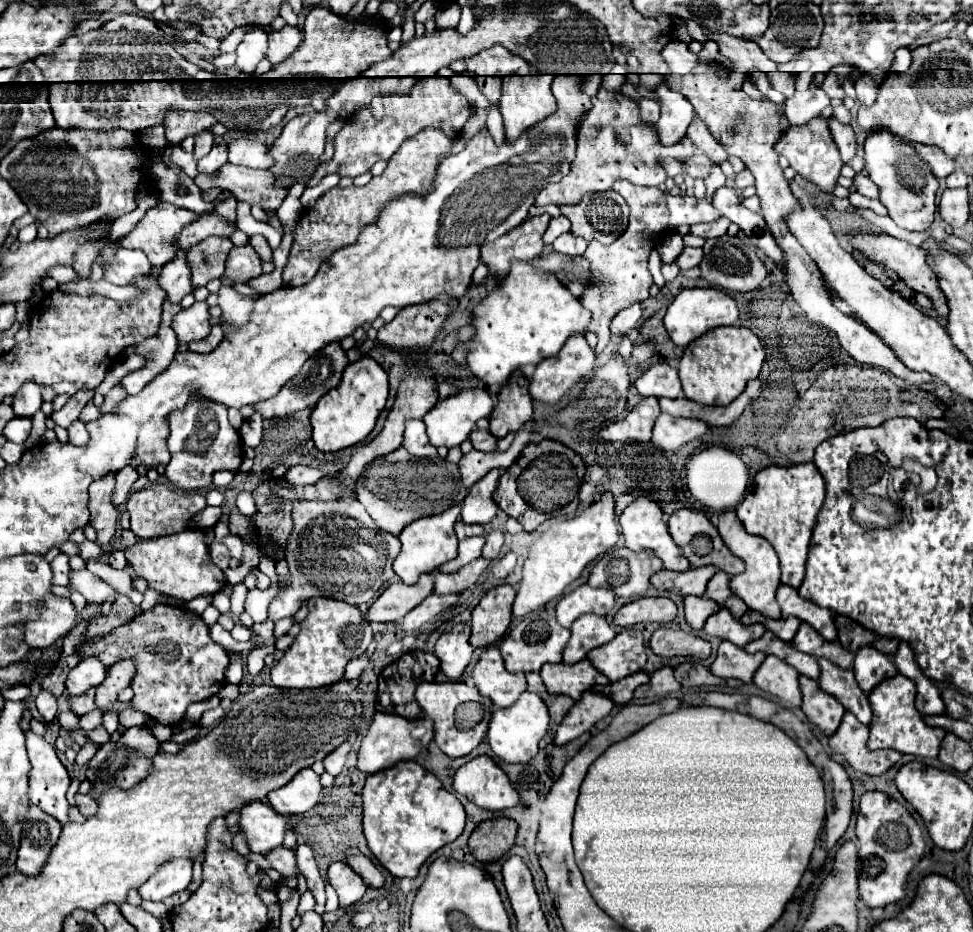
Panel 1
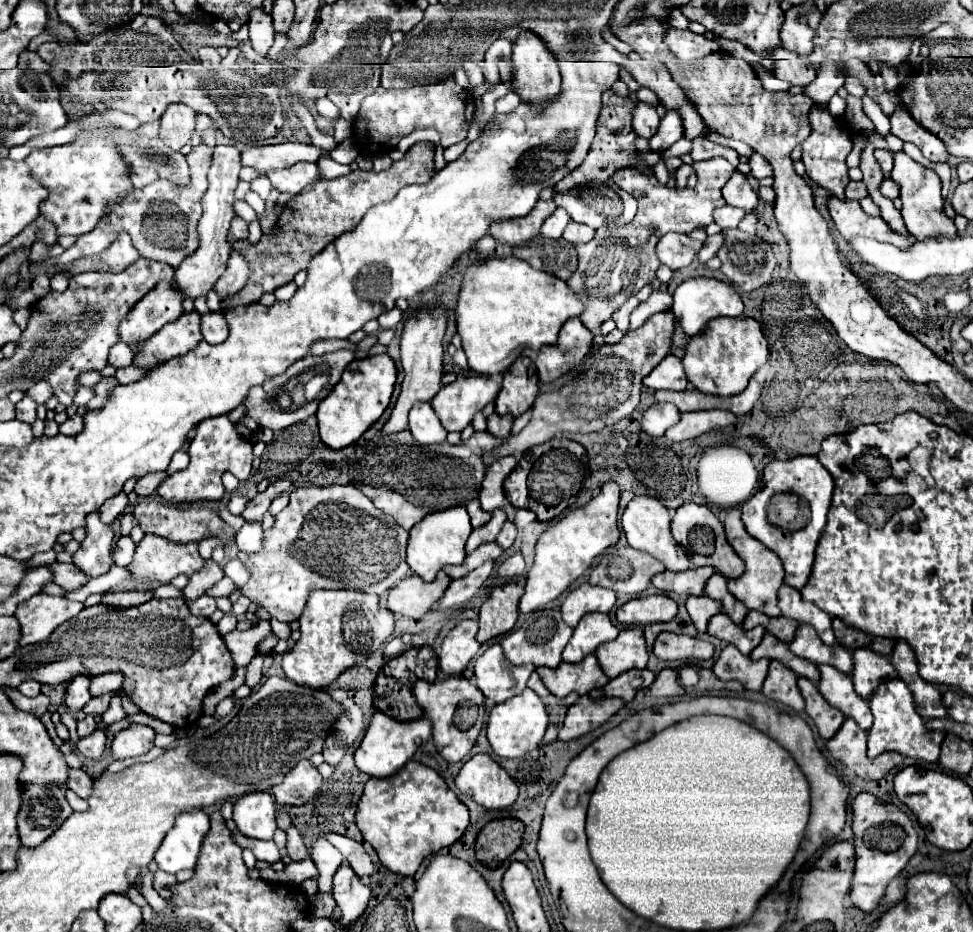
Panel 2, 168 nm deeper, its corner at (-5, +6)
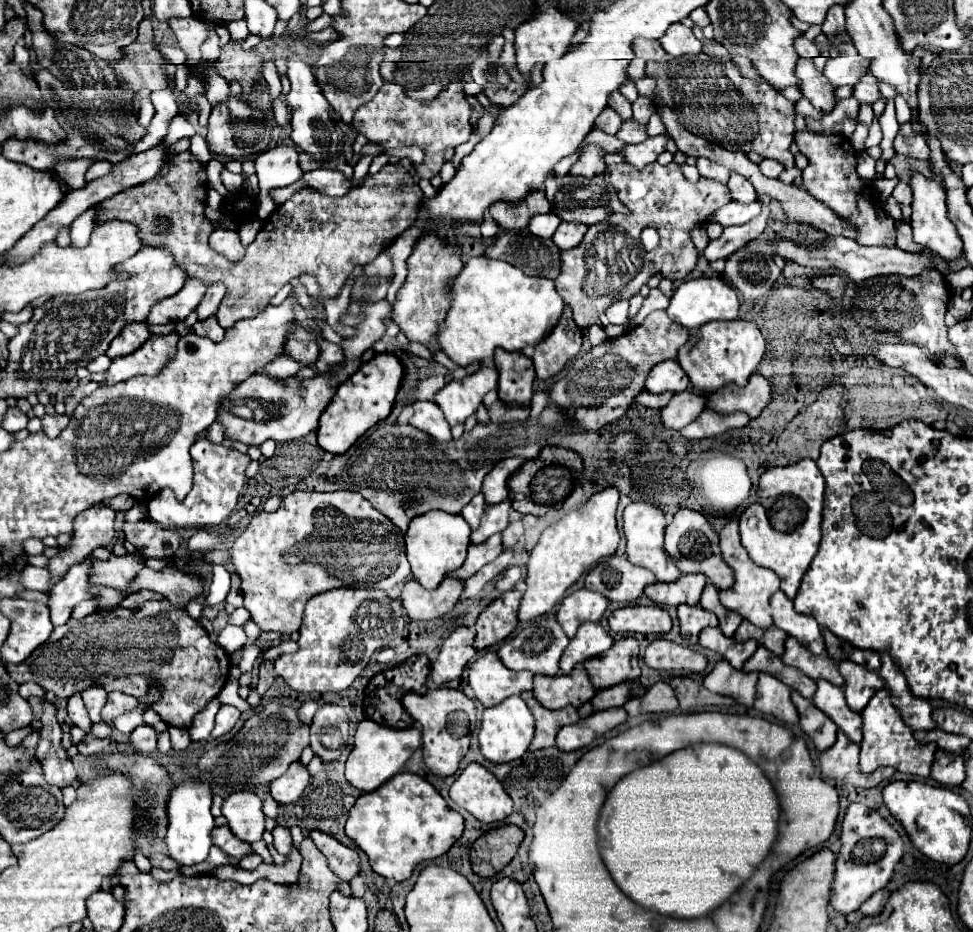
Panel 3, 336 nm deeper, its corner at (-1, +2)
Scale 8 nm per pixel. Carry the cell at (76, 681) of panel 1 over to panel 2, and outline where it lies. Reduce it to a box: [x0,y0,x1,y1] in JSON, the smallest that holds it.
[66,676,90,712]

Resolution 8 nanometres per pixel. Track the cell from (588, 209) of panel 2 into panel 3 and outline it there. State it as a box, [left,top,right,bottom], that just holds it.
[544,176,628,224]

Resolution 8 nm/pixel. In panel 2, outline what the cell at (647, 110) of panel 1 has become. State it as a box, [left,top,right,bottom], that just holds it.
[632,102,660,138]

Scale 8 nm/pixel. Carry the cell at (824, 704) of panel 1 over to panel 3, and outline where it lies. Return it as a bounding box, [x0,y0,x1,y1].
[792,692,838,750]

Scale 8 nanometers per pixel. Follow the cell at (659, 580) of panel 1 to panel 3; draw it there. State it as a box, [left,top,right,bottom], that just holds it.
[644,574,706,606]

